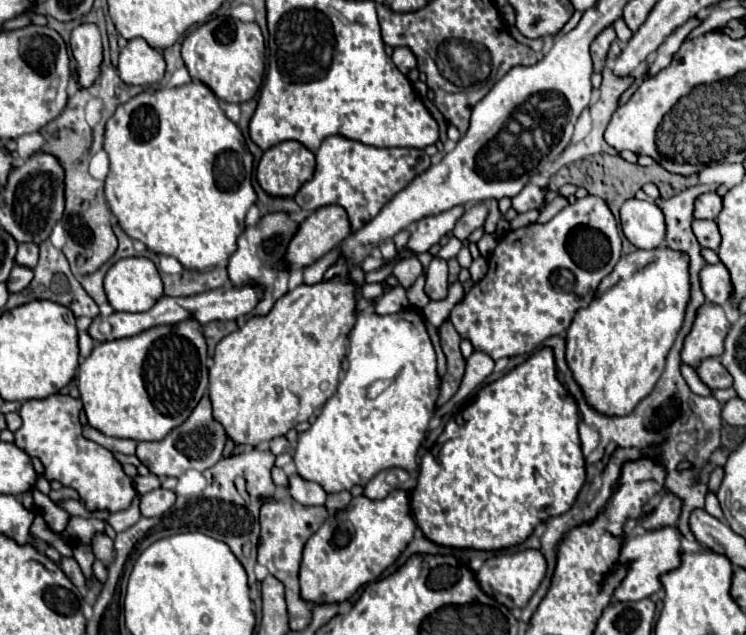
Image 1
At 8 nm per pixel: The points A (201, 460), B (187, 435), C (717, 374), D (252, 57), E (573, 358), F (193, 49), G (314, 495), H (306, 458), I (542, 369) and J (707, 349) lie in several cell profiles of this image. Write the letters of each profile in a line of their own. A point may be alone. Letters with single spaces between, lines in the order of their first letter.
A B
C
D F
E
G
H
I
J

